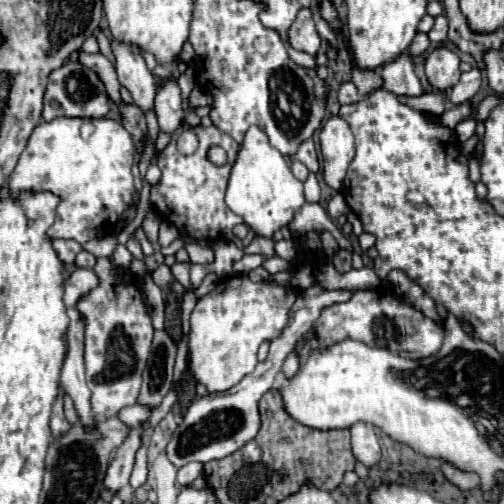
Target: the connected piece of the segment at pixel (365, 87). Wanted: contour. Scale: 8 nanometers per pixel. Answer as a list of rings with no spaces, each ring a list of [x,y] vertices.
[[[352,65],[352,83],[358,89],[358,95],[370,95],[378,89],[382,89],[382,77],[374,71],[374,69],[358,69],[356,65]]]

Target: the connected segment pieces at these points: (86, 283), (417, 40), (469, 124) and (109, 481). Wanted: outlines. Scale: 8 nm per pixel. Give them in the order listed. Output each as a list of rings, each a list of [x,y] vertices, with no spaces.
[[[76,269],[64,285],[64,303],[68,307],[76,307],[76,303],[96,289],[96,285],[100,285],[100,279],[96,277],[94,269]]]
[[[416,33],[416,37],[414,37],[414,41],[412,41],[412,45],[410,45],[410,53],[416,57],[418,53],[424,53],[426,49],[428,49],[428,45],[430,45],[430,39],[428,39],[428,35],[426,33]]]
[[[473,118],[460,122],[454,129],[458,141],[464,143],[471,138],[475,133],[476,126],[477,122]]]
[[[132,429],[124,445],[116,449],[104,479],[104,487],[108,491],[120,491],[124,485],[128,485],[128,479],[134,467],[134,455],[136,455],[136,449],[140,447],[140,433],[142,429]]]

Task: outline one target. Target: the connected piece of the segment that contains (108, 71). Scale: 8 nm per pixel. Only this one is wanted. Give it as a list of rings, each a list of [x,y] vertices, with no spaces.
[[[80,51],[80,63],[88,69],[92,69],[104,83],[106,91],[108,91],[108,97],[114,101],[114,103],[120,103],[120,83],[116,79],[116,69],[112,67],[112,63],[102,55],[102,53],[84,53]]]

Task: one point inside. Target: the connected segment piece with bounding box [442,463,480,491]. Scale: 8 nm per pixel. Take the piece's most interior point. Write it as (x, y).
(465, 481)

